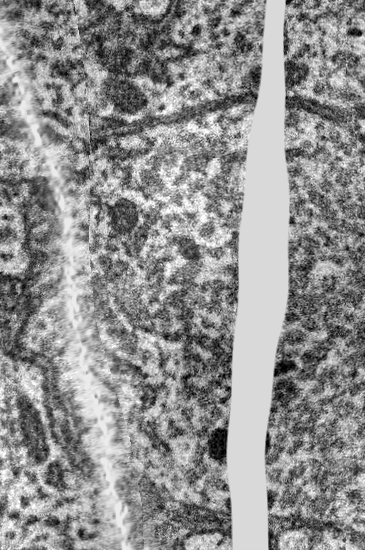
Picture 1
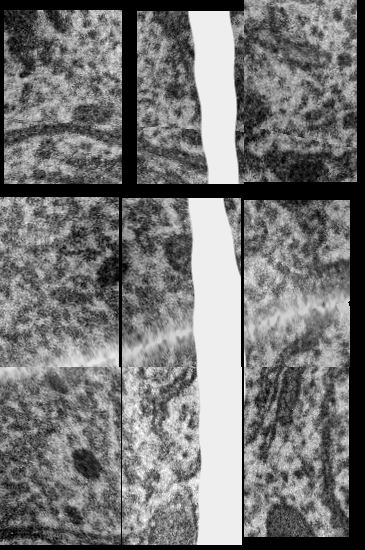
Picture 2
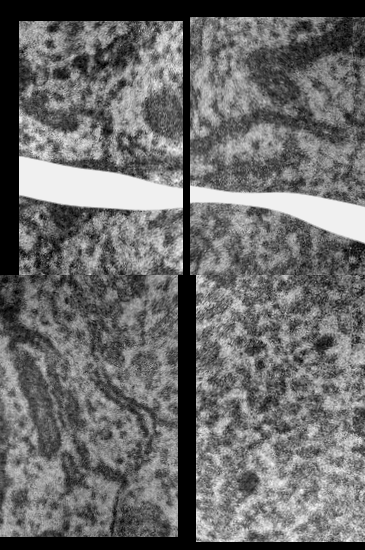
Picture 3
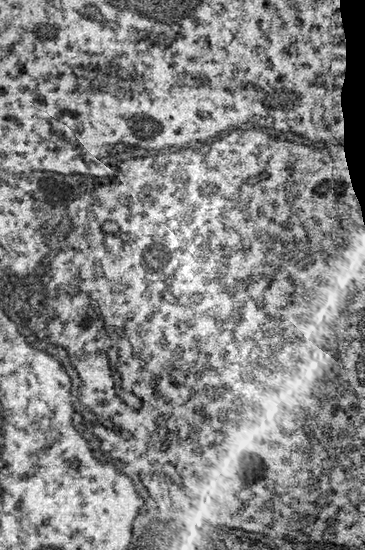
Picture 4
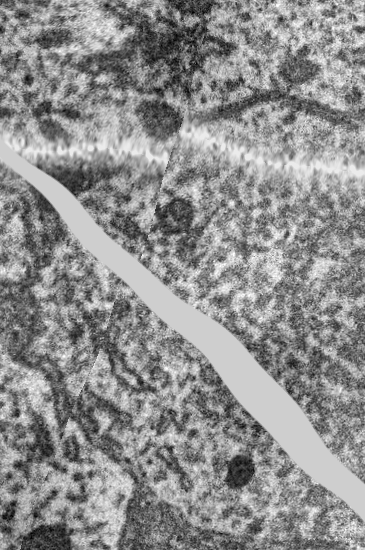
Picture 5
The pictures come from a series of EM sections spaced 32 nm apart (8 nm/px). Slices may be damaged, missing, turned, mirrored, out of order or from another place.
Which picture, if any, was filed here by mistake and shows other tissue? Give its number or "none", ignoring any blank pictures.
none

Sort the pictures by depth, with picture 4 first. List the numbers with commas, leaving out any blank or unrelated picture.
4, 5, 1, 2, 3

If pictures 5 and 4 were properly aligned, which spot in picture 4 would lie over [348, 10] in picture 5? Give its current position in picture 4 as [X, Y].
[328, 36]

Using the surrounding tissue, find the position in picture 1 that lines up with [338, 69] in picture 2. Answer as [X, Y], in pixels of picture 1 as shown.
[37, 79]

